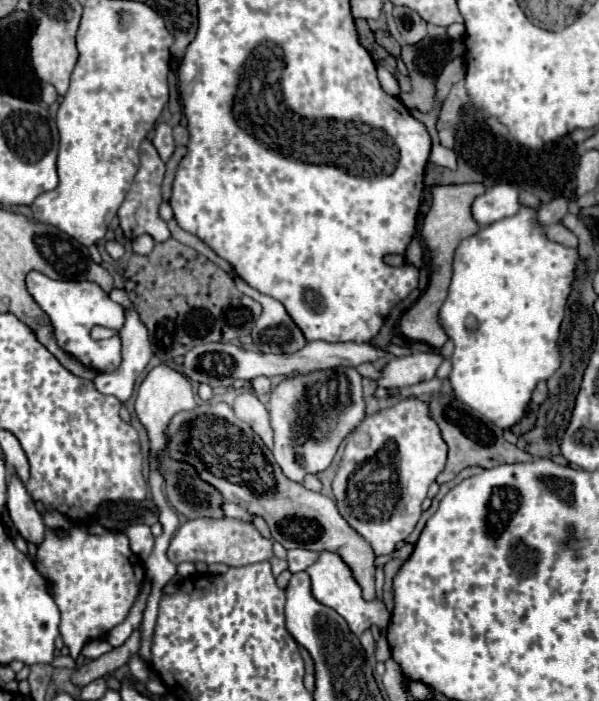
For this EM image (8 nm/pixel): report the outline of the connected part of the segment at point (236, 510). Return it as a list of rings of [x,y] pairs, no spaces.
[[[224,503],[224,505],[222,505],[222,509],[224,509],[224,513],[226,513],[228,517],[232,517],[232,519],[240,519],[240,521],[248,521],[248,523],[252,523],[252,521],[254,521],[254,517],[252,517],[246,509],[242,509],[240,505]]]

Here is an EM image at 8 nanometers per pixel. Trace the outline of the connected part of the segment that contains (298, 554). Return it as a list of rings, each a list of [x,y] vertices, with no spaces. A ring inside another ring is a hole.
[[[292,549],[288,551],[288,569],[290,573],[300,573],[300,571],[306,571],[314,561],[316,561],[318,553],[314,551],[306,551],[306,549]]]

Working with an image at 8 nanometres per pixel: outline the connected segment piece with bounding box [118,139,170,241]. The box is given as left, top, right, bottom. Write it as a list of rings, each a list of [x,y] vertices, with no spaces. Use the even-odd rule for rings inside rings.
[[[144,139],[140,145],[140,169],[134,177],[134,183],[124,199],[124,203],[118,209],[118,219],[120,219],[120,227],[126,235],[126,239],[136,239],[138,235],[152,235],[154,241],[166,241],[170,239],[170,231],[168,225],[160,219],[158,215],[158,207],[162,203],[162,195],[160,195],[160,185],[164,179],[164,161],[160,159],[160,155],[156,153],[156,147]]]

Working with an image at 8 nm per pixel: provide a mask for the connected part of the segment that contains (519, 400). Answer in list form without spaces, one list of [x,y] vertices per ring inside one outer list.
[[[522,207],[514,217],[496,221],[476,235],[462,239],[454,253],[452,283],[438,313],[440,327],[454,343],[448,381],[458,401],[468,409],[478,411],[500,429],[510,429],[524,417],[534,387],[540,381],[550,379],[562,365],[558,337],[566,299],[568,293],[572,293],[572,281],[576,279],[576,261],[578,249],[550,241],[532,207]]]

